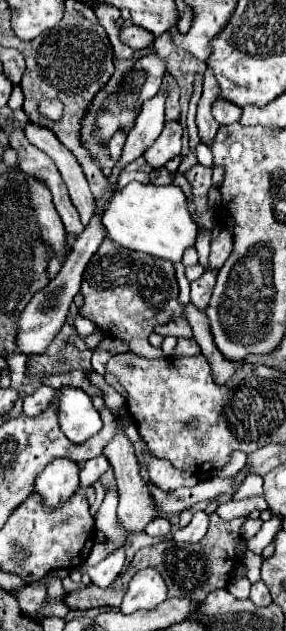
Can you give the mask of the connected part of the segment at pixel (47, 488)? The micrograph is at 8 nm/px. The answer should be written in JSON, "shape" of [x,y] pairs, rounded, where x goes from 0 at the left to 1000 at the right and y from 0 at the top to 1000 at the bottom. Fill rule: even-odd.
{"shape":[[[203,726],[147,745],[133,761],[119,764],[119,777],[154,789],[161,802],[203,802],[266,780],[280,767],[273,751],[273,732],[245,726]]]}

